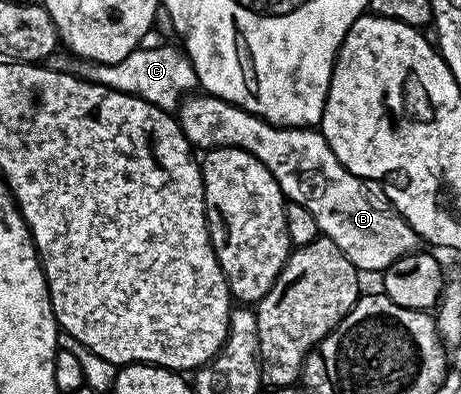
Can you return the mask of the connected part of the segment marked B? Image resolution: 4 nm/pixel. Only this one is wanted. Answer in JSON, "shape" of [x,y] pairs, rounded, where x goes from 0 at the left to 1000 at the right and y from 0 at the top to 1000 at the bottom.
{"shape":[[[449,236],[393,249],[388,282],[390,325],[419,376],[514,373],[560,398],[586,429],[594,459],[603,459],[618,508],[672,530],[681,561],[690,561],[696,599],[725,612],[774,688],[829,693],[855,662],[905,635],[898,581],[859,538],[831,475],[751,431],[692,330],[597,322],[568,297]]]}

